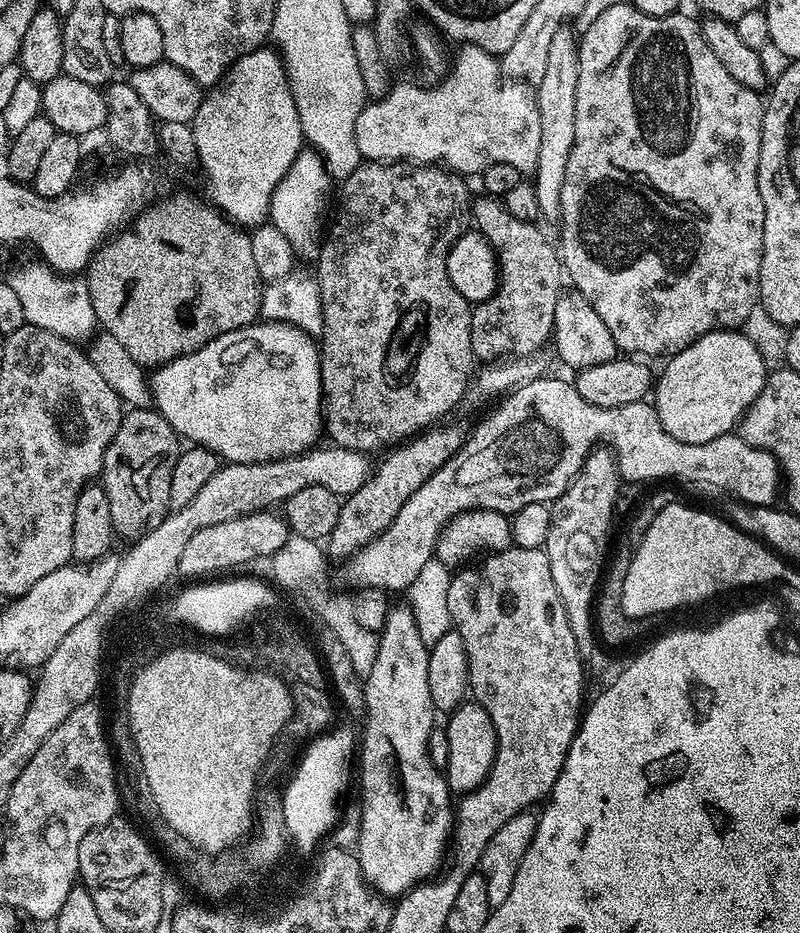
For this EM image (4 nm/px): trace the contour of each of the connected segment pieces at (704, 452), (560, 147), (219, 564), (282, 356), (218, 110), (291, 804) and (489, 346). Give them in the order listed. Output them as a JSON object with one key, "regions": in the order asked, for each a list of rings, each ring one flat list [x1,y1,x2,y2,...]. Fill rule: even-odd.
{"regions":[[[548,379,531,380,507,393,499,401,501,404,472,433,467,433,463,446,431,478,422,482,414,494,410,494,406,506,398,510,398,518,390,522,388,529,366,547,356,551,355,556,347,561,348,580,352,586,383,588,389,594,403,593,414,582,414,578,418,578,422,566,434,559,440,535,455,516,474,512,477,508,515,514,531,504,548,504,557,500,578,474,589,452,599,444,611,448,625,481,685,480,688,484,705,484,708,488,729,492,734,496,732,498,745,504,772,506,777,503,776,491,782,488,780,465,769,452,750,446,738,434,727,442,723,436,714,438,714,442,701,444,678,442,678,438,670,438,670,434,666,434,651,403,639,400,630,406,617,408,594,406,578,394,575,383]],[[565,26,554,34,550,41,550,54,546,61,546,74,542,82,535,85,538,118,542,122,542,146,538,146,538,166,534,173,534,183,538,194,540,215,546,221,559,221,560,199,562,198,562,178,566,176,566,162,570,158,570,146,574,146,574,93,578,90,578,36,571,27]],[[265,510,263,512,251,512,249,516,239,516,230,522,218,522,218,526,206,526,202,530,198,530,198,534,194,534,194,538,190,538,190,543,182,550,182,558,178,558,177,573,182,577,196,576,192,578,208,578,213,574,224,574,227,568,236,568,246,566,251,560,259,560,261,558,271,558,278,549,284,545,290,535,288,523,283,515,277,514,275,511]],[[275,322,248,324,222,334,197,352,161,364,151,373,154,407,185,441,207,448,224,462,253,464,309,451,317,447,324,426,320,349,312,340,301,328]],[[261,46,232,63,223,80,203,97,193,118,191,128,197,143,198,168,204,171,207,199,219,208,233,224,252,230,255,224,269,219,268,211,278,182,290,170,294,158,305,147,302,122,288,81,288,69,279,51,272,46]],[[348,724,335,725,327,732,314,738,303,751,293,774,289,777,289,784,283,789,283,814,286,831,295,842,297,848,304,854,310,853,318,842,334,828,339,821,342,803,340,800,346,790,350,776,350,760,354,758,358,736]],[[480,194,471,201,471,219,475,227,490,242,496,252,498,261,498,279,496,293,475,305,470,322,470,346,473,357,480,362,495,362,514,356,530,356,541,351,544,343,552,340,554,326,554,306,558,306,558,298,562,291,562,257,557,245,552,244,536,229,537,225,530,220,514,218,510,210,506,210,503,199]]]}

